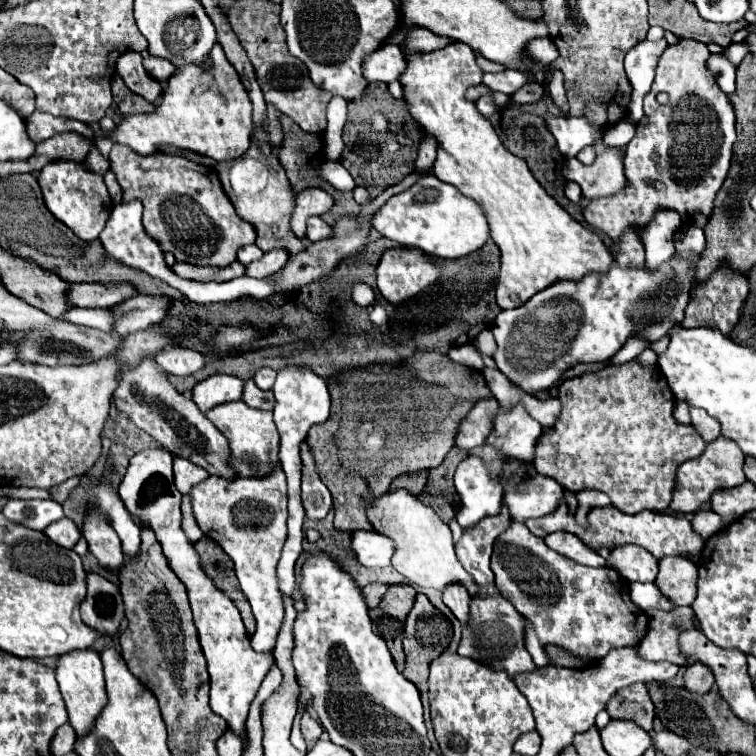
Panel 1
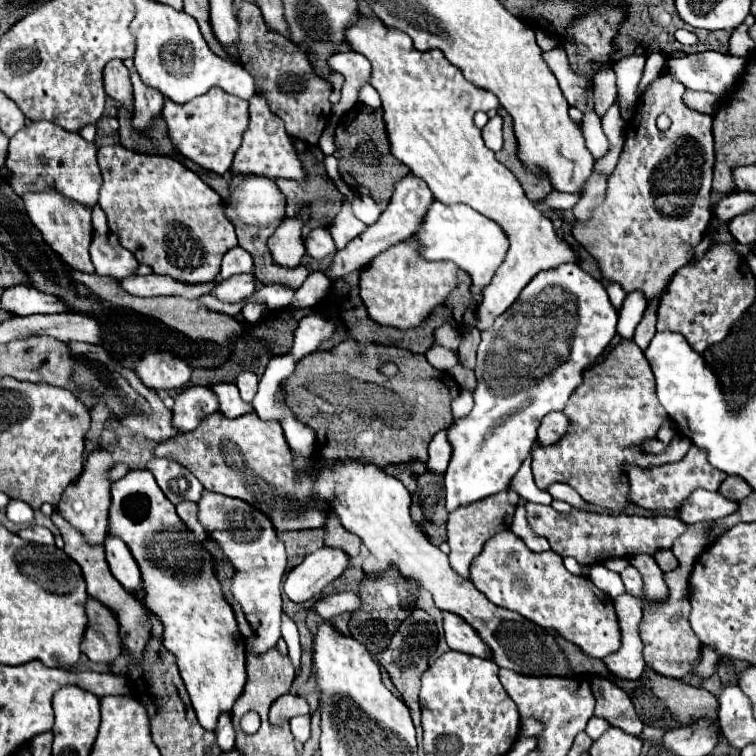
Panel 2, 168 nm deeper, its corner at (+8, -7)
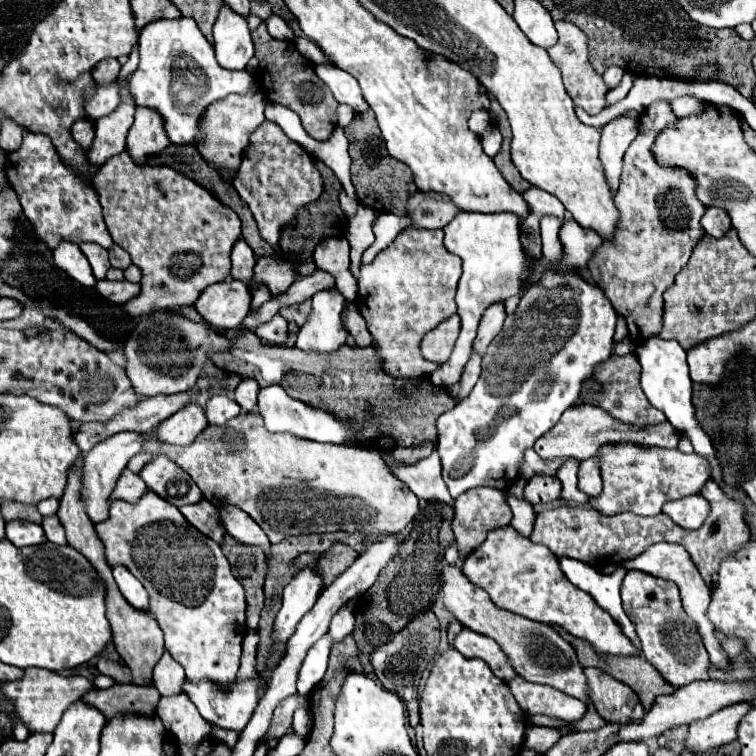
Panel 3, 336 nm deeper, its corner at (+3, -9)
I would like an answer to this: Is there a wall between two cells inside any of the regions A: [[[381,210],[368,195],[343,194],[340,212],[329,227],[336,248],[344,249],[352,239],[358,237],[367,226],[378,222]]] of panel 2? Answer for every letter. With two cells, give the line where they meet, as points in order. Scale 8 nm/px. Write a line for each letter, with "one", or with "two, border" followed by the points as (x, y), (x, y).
A: two, border (354, 195), (350, 205), (352, 212), (367, 225)

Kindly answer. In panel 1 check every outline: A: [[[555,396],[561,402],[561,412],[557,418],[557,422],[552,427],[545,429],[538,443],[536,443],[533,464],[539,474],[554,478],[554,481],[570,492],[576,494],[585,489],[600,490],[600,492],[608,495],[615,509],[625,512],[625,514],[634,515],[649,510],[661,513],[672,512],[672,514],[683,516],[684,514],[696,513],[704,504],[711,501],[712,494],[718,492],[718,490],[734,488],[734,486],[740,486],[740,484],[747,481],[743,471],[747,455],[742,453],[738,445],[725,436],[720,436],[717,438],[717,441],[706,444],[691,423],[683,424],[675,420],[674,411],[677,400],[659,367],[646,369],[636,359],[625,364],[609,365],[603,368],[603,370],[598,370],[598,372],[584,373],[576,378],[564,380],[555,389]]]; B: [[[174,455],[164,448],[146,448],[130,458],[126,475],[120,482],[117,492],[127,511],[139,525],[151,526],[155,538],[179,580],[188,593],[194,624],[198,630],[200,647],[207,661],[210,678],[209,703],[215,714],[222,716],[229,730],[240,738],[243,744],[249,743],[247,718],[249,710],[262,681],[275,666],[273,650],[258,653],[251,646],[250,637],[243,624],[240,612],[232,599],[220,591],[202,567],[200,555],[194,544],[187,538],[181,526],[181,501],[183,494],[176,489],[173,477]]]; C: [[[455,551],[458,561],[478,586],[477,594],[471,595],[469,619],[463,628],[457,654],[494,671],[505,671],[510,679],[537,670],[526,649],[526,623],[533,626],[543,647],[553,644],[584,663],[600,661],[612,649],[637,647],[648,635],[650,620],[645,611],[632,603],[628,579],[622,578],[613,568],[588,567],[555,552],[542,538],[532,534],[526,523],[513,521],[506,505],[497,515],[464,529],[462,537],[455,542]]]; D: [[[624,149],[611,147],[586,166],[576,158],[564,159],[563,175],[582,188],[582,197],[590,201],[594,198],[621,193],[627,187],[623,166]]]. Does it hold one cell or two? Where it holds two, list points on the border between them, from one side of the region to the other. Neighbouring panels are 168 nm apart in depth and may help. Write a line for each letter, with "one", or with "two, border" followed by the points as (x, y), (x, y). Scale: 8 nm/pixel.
A: two, border (707, 444), (700, 455), (688, 459), (677, 469), (675, 487), (667, 509), (668, 511)
B: one
C: two, border (513, 521), (493, 542), (490, 567), (497, 591), (527, 622)
D: one

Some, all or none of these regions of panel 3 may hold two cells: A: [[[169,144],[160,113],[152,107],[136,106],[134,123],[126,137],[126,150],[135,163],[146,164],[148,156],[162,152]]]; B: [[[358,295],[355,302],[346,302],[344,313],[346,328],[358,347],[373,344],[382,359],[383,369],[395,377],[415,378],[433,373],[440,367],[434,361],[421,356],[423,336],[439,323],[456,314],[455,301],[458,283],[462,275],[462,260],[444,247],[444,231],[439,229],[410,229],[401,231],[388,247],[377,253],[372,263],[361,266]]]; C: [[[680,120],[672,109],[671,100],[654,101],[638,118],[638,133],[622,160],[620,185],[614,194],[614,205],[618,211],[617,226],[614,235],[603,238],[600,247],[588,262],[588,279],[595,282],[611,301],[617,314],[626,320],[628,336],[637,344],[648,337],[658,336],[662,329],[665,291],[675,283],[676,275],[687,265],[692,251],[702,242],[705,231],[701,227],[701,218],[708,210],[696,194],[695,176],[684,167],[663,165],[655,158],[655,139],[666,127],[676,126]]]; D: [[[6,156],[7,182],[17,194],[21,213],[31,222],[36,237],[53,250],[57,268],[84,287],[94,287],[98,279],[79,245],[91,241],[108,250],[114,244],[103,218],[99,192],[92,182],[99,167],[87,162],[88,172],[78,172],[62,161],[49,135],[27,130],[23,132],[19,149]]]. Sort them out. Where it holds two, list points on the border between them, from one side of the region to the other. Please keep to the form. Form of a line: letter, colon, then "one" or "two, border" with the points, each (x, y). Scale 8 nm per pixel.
A: one
B: two, border (354, 302), (365, 321), (367, 330), (373, 338), (372, 343)
C: one
D: two, border (78, 245), (70, 240), (62, 239), (54, 247), (54, 250)

